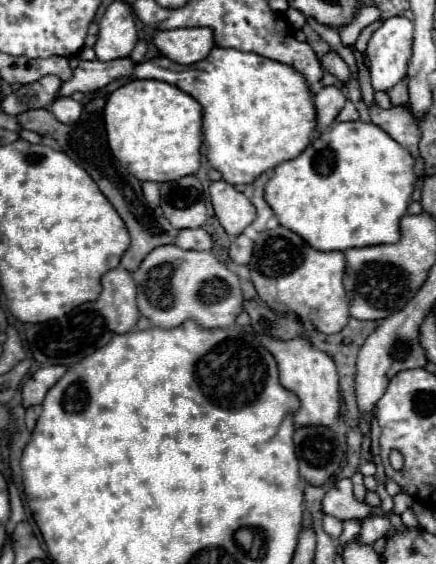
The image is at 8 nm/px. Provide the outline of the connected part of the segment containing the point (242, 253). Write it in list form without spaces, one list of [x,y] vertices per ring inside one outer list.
[[[239,235],[231,247],[229,247],[229,255],[235,263],[239,265],[247,265],[251,255],[253,255],[253,241],[247,237],[247,235]]]

